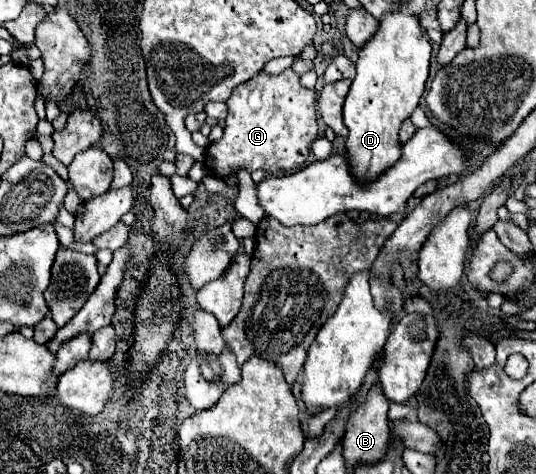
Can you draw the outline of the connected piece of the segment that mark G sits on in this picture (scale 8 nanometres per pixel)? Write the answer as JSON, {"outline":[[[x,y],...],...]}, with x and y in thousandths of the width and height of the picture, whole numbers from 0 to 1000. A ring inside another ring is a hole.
{"outline":[[[543,141],[521,158],[479,154],[431,196],[424,226],[427,243],[412,297],[394,302],[382,319],[382,352],[394,357],[401,373],[420,378],[450,352],[461,361],[498,357],[502,365],[550,361],[573,340],[580,306],[591,293],[588,192],[562,184],[558,158],[547,154]]]}

